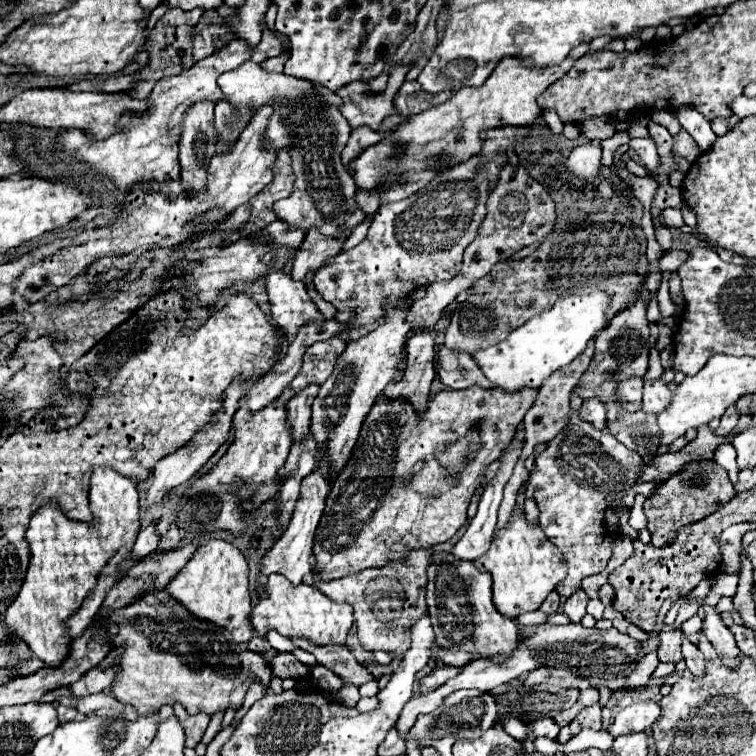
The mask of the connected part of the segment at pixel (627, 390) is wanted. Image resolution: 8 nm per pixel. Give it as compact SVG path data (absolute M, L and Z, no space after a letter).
M633 377L631 381L623 381L623 385L619 385L617 389L617 395L619 395L619 401L627 401L635 407L627 407L627 411L639 411L641 405L639 405L639 397L643 393L643 381L639 377Z

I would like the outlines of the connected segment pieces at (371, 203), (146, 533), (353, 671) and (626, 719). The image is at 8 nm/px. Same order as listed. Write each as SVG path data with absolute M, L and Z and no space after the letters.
M361 189L355 193L355 205L363 211L365 217L373 215L379 209L379 205L381 205L379 203L379 195L381 193L377 193L377 191L371 193L371 191L361 191Z
M149 525L149 527L145 527L145 529L139 533L139 537L137 537L135 545L133 545L131 557L133 557L133 559L145 559L145 557L149 557L149 555L153 555L153 553L157 551L157 545L159 545L159 539L157 539L155 527Z
M293 639L293 643L299 645L301 649L309 651L309 653L313 653L323 667L331 669L331 671L333 671L335 675L339 675L345 683L351 683L351 685L361 687L363 683L367 683L367 681L373 679L373 675L371 675L361 663L355 661L355 657L351 655L351 651L349 651L345 645L343 645L343 647L339 647L339 645L315 647L315 645L313 645L313 647L311 647L311 645L307 645L305 641L299 641L299 639Z
M635 701L629 707L621 709L613 723L609 725L609 733L613 737L619 735L631 735L631 733L639 733L639 731L649 731L651 725L659 719L661 709L657 703L653 701Z

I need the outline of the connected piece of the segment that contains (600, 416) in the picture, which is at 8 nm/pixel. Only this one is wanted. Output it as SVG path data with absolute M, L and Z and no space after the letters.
M591 399L591 401L583 401L579 417L587 423L591 423L595 429L605 429L605 405Z

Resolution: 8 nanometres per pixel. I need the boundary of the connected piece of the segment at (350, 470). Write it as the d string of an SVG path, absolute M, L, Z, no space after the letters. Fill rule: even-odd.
M471 387L465 391L443 391L429 401L423 419L419 419L417 413L413 413L409 401L405 399L389 401L387 397L381 395L363 423L349 465L345 465L343 473L339 473L339 477L333 481L329 489L327 505L315 531L313 569L319 571L321 579L323 581L343 579L363 569L383 567L389 561L405 561L411 549L431 549L437 543L449 541L457 533L457 529L467 521L469 501L475 489L481 485L485 469L489 467L489 463L499 459L503 449L511 443L519 423L523 421L527 409L533 405L535 397L537 389L535 391L525 389L513 395L503 393L501 389L481 389L481 387ZM481 417L485 417L485 421L479 425L483 447L477 451L475 459L465 467L459 479L447 477L447 473L443 473L443 467L439 467L439 463L435 461L435 451L443 449L443 443L449 445L459 437L463 437ZM417 461L425 461L423 471L415 475L411 481L405 481L405 475L413 469Z

